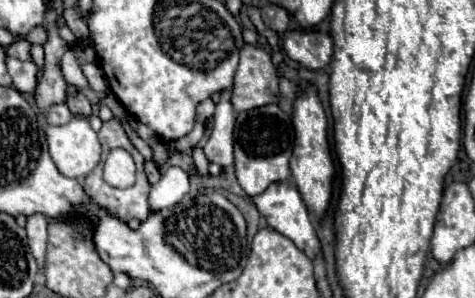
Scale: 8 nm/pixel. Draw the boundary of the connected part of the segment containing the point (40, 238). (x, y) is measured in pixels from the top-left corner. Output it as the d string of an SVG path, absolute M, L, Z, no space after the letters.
M40 215L28 217L26 233L28 233L30 251L32 251L32 255L34 255L36 263L38 263L38 269L40 269L40 273L44 273L46 243L48 243L48 221L46 221L46 217L40 217Z

